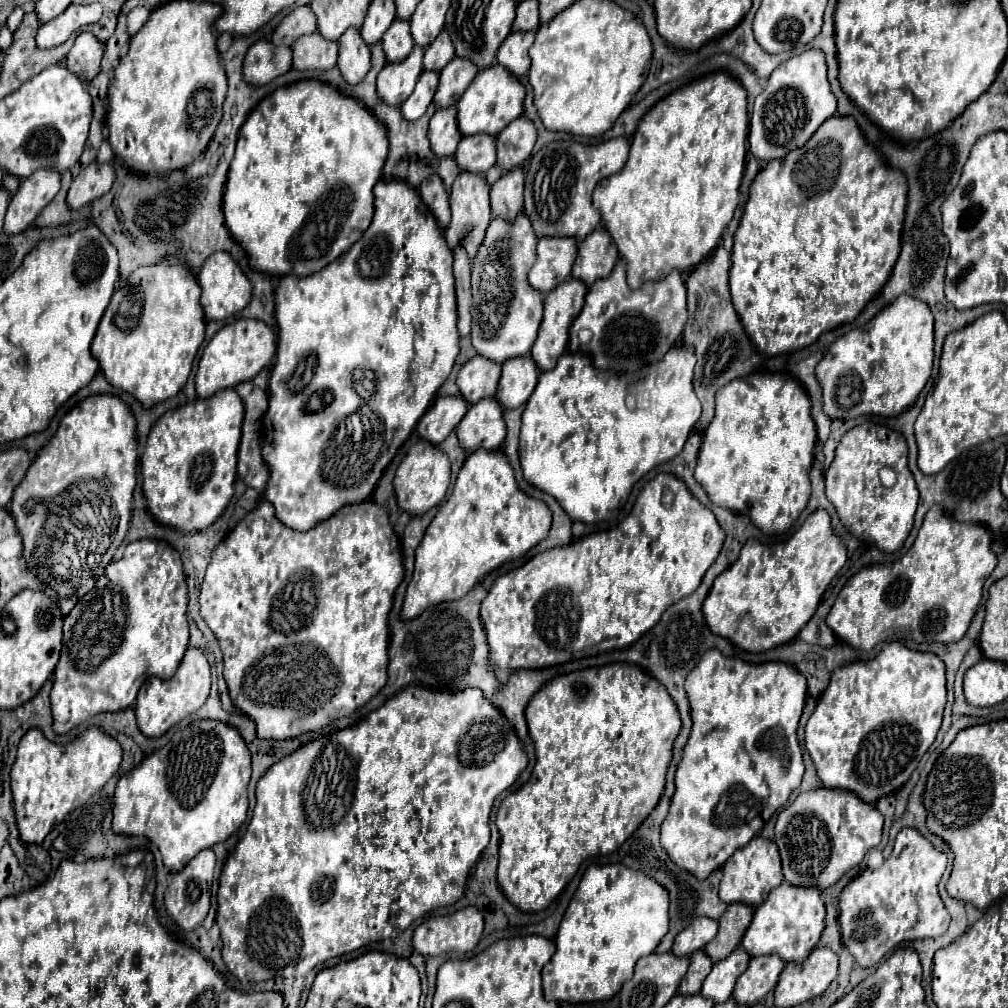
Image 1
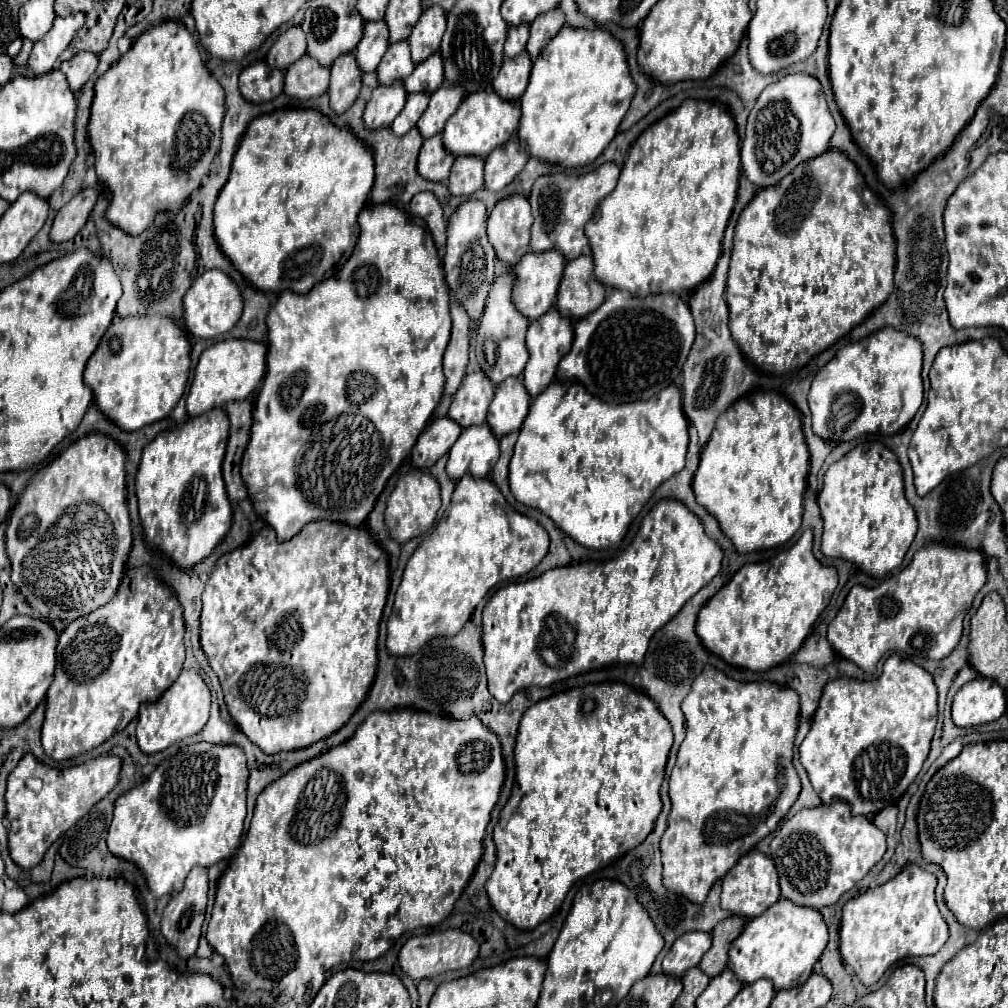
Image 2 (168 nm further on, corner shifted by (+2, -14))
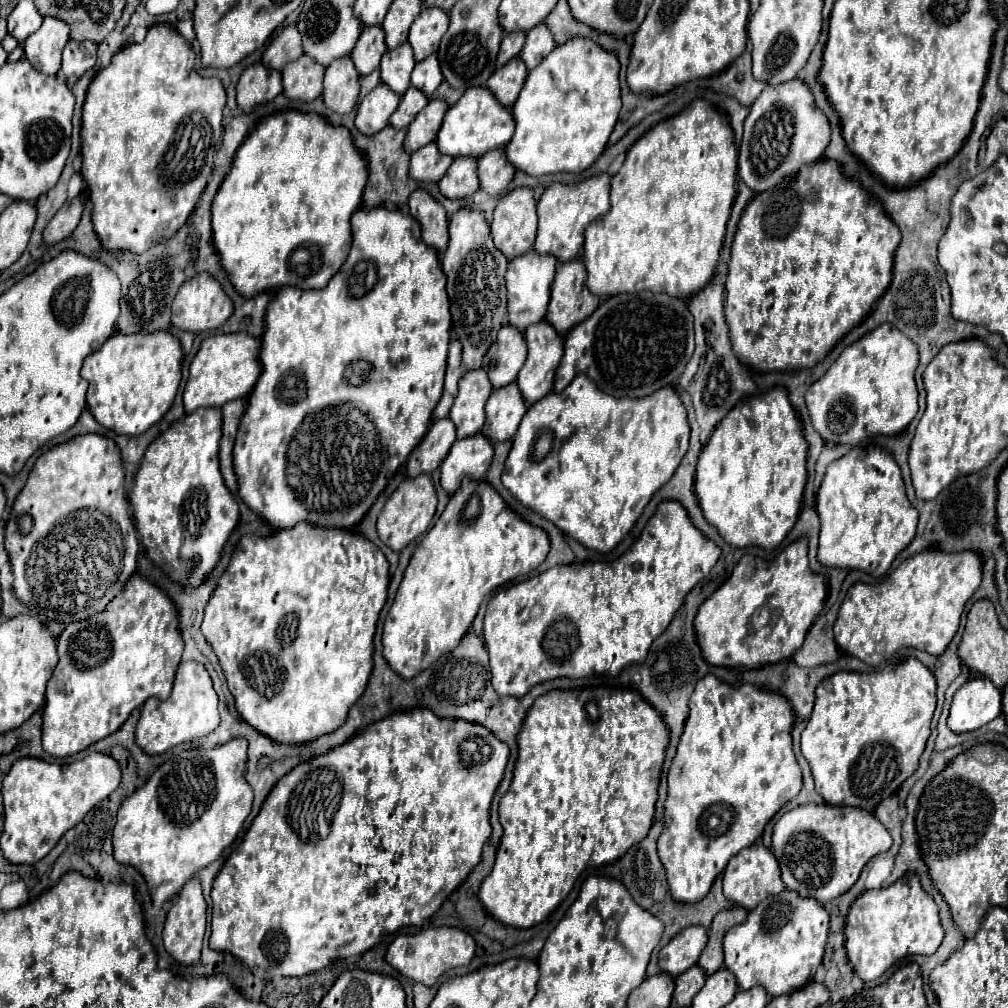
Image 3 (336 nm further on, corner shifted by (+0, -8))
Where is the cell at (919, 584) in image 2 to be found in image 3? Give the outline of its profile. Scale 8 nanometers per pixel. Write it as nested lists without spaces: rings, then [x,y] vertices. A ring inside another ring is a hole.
[[[929,549],[929,551],[917,553],[905,559],[889,575],[889,579],[877,585],[857,583],[847,591],[839,607],[837,621],[833,625],[835,641],[845,653],[859,657],[863,663],[873,665],[873,667],[879,665],[883,659],[889,659],[895,651],[903,647],[915,647],[931,655],[941,655],[951,643],[959,627],[959,619],[961,619],[967,599],[977,591],[979,585],[981,585],[981,559],[975,551],[967,549],[967,551],[957,551],[957,553],[943,553],[937,549]]]

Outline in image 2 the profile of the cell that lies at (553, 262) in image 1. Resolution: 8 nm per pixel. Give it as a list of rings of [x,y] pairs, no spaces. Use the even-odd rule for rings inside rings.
[[[545,251],[541,255],[527,253],[517,265],[515,265],[515,305],[521,309],[521,313],[531,321],[541,317],[545,311],[549,311],[557,301],[557,289],[561,283],[561,275],[565,269],[565,257],[559,251]]]

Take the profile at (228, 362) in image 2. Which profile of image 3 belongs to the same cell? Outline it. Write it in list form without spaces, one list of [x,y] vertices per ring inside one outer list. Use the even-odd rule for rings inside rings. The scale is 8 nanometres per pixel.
[[[249,333],[211,335],[203,339],[201,349],[191,361],[189,379],[183,391],[185,413],[193,413],[197,407],[223,407],[227,401],[245,399],[261,373],[259,365],[259,339]]]

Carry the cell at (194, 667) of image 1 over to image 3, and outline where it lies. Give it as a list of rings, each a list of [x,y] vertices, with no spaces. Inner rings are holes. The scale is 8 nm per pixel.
[[[185,661],[177,669],[169,699],[165,701],[149,699],[143,705],[135,729],[135,741],[147,755],[161,755],[179,743],[209,735],[217,725],[219,725],[219,711],[217,711],[217,693],[213,689],[213,681],[201,663]]]

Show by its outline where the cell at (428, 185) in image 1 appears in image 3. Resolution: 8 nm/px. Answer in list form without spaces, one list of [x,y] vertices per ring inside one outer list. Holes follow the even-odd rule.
[[[419,189],[409,197],[409,213],[421,223],[423,241],[443,253],[449,243],[445,209],[427,191]]]

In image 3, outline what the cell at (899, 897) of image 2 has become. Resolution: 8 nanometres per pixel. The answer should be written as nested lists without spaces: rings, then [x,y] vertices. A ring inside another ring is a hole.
[[[907,873],[893,885],[877,891],[865,891],[849,909],[845,925],[847,957],[861,977],[869,983],[879,979],[893,963],[907,955],[931,955],[943,941],[943,927],[939,923],[937,905],[933,897],[923,891],[919,877]]]

